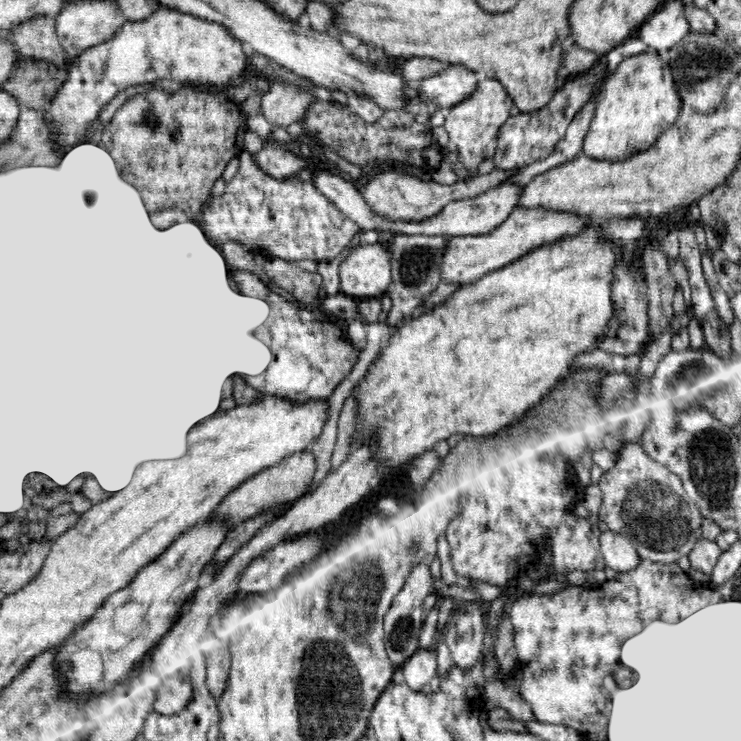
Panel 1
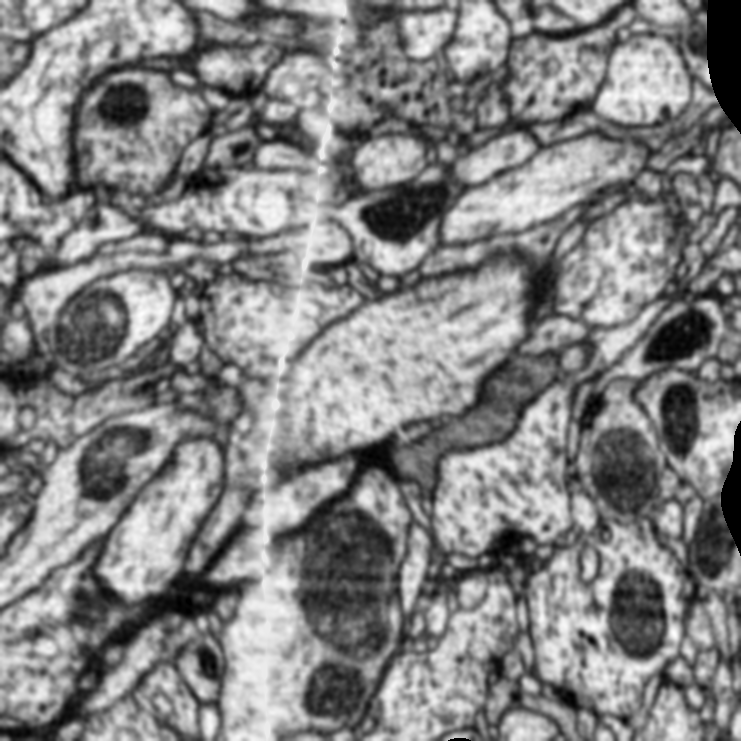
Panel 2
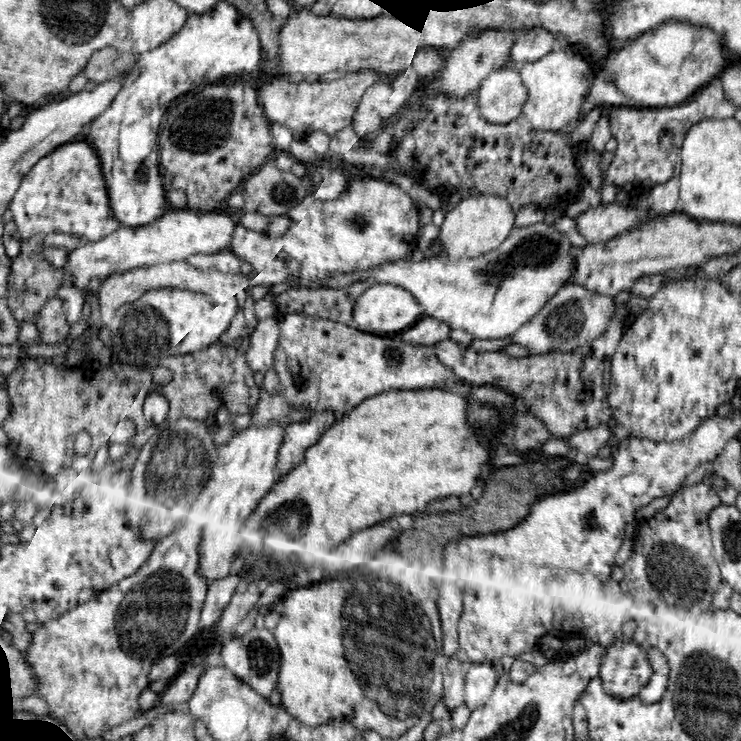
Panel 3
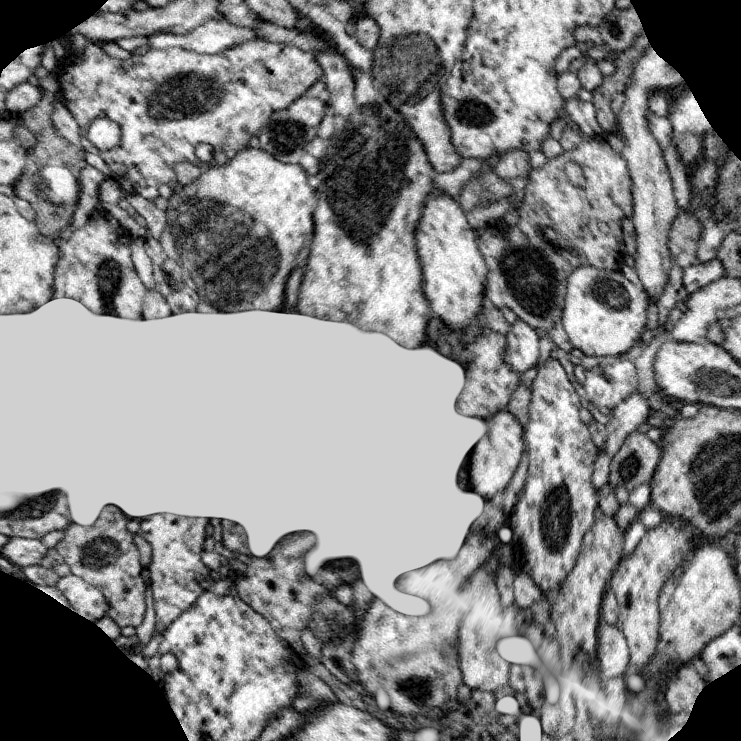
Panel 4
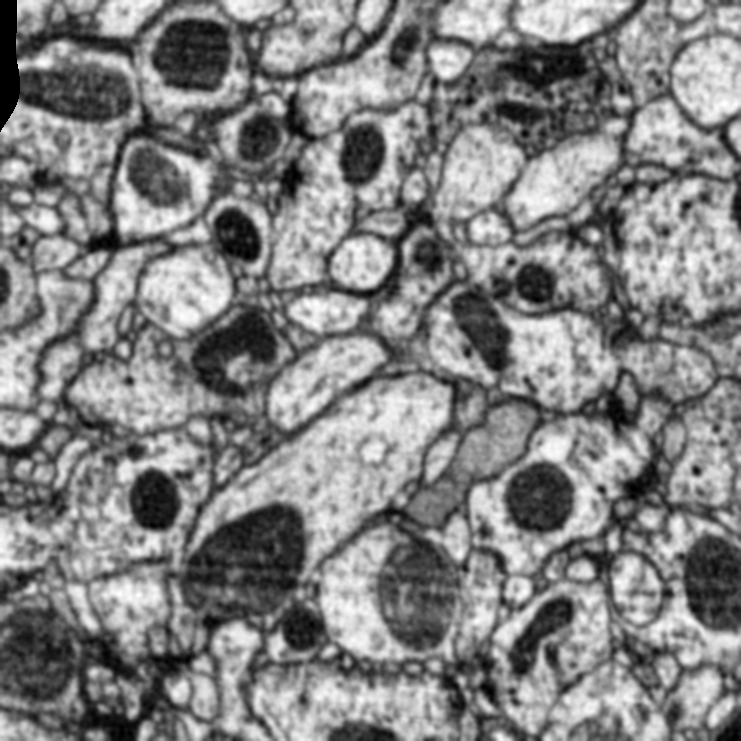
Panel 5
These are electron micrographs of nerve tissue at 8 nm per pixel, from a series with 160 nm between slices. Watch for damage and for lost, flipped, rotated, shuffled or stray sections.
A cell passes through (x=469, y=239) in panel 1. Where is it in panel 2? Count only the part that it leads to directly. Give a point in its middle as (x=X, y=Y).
(x=560, y=177)

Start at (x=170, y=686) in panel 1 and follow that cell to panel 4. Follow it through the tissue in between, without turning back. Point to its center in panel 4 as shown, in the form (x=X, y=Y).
(x=166, y=102)

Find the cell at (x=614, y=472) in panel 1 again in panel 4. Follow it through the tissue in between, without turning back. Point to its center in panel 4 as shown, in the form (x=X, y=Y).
(x=98, y=548)

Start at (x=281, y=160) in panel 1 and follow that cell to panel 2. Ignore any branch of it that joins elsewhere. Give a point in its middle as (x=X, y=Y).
(x=234, y=150)

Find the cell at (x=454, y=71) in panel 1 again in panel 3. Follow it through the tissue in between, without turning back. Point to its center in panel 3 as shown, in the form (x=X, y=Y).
(x=502, y=97)

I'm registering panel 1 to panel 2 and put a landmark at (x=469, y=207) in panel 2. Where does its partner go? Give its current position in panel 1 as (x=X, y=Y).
(x=489, y=236)

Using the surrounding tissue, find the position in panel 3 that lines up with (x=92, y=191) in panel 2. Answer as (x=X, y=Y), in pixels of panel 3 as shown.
(x=162, y=204)

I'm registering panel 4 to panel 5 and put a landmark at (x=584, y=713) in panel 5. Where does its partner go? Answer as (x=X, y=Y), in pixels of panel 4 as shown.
(x=30, y=276)

